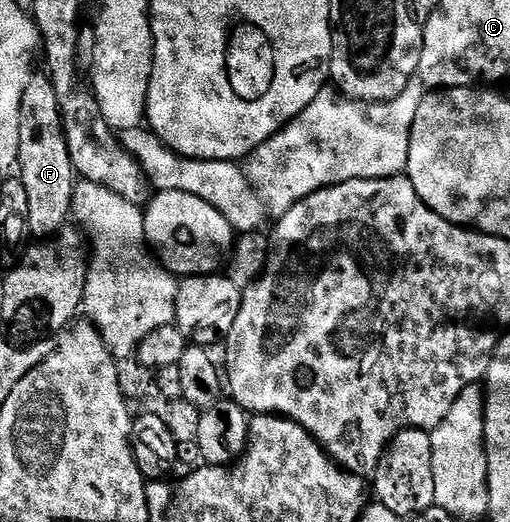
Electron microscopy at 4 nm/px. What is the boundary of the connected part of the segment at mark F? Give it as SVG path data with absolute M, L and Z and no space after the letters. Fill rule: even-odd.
M46 74L34 75L24 94L24 102L20 106L20 146L16 172L28 192L26 220L30 227L30 236L34 238L57 236L67 227L72 216L76 173L72 158L69 157L56 90L53 89L53 82Z

